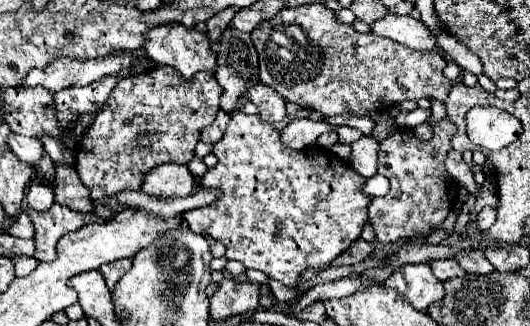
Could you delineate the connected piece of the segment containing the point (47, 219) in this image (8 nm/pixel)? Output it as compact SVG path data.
M54 203L46 213L38 213L34 209L26 209L32 225L34 225L34 243L38 261L52 261L56 257L56 243L62 235L78 231L84 225L104 221L94 213L74 213L66 205Z

